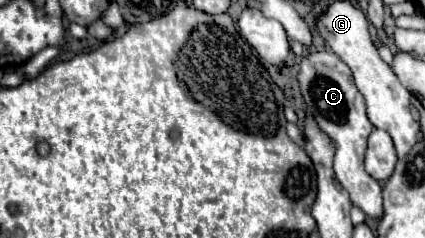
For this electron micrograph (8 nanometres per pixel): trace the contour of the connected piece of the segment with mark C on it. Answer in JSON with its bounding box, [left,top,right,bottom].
[297,49,383,221]

